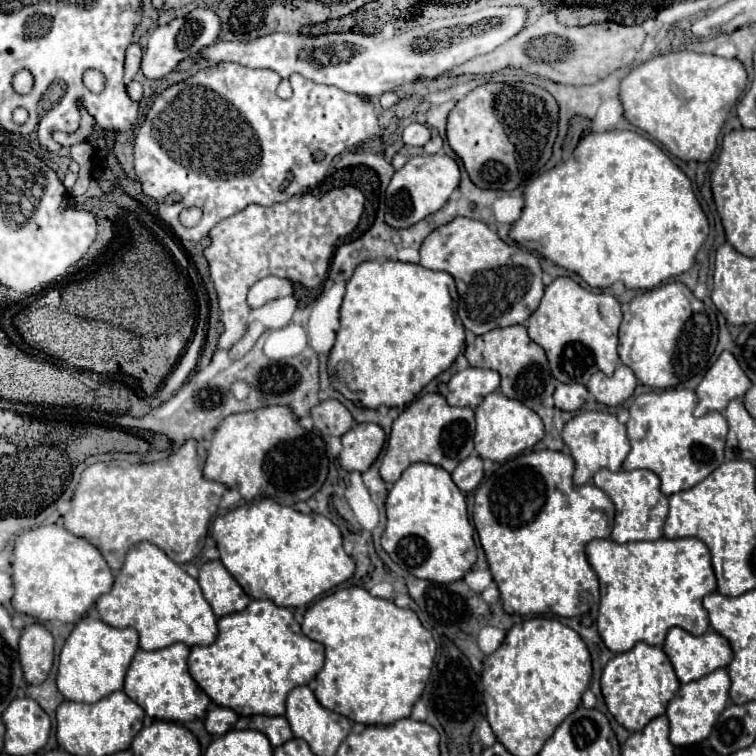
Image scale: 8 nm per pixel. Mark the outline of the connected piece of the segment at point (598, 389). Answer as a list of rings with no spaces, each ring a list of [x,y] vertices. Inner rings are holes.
[[[619,365],[611,377],[607,377],[603,371],[597,371],[589,383],[587,389],[595,395],[595,399],[603,405],[621,405],[625,399],[629,399],[635,391],[637,377],[627,365]]]

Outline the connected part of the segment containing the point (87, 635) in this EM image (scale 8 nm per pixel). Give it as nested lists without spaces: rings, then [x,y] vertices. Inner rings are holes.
[[[83,617],[67,637],[59,655],[59,671],[57,671],[59,691],[63,693],[65,699],[95,703],[105,695],[123,689],[125,673],[137,649],[139,637],[135,629],[131,627],[115,629],[103,623],[101,619]]]

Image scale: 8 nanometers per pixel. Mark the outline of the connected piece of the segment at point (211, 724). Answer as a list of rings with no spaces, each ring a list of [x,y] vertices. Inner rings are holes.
[[[215,707],[213,711],[207,713],[205,717],[205,727],[211,735],[223,735],[225,731],[231,731],[233,725],[237,723],[239,715],[233,709],[227,707]]]

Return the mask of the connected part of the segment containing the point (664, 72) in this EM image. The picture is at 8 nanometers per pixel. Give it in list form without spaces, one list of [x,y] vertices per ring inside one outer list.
[[[679,51],[653,57],[643,65],[635,67],[621,81],[621,103],[625,107],[625,117],[631,125],[643,129],[661,145],[665,145],[675,157],[683,161],[707,161],[717,149],[717,137],[725,123],[727,113],[739,101],[747,87],[747,71],[739,59],[725,59],[717,55],[703,55],[695,51]]]

